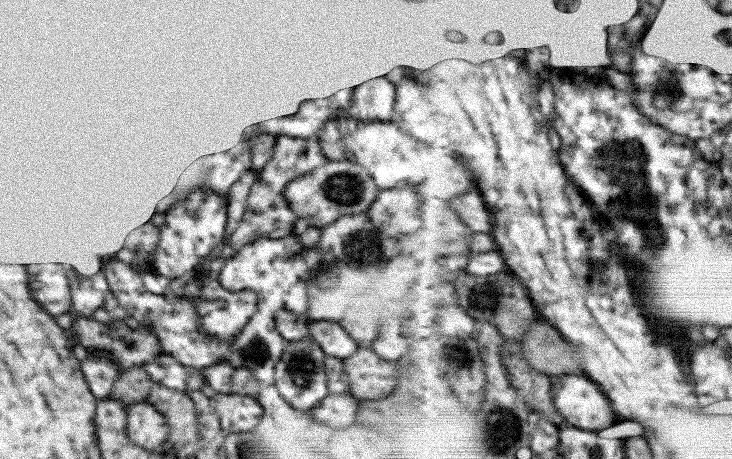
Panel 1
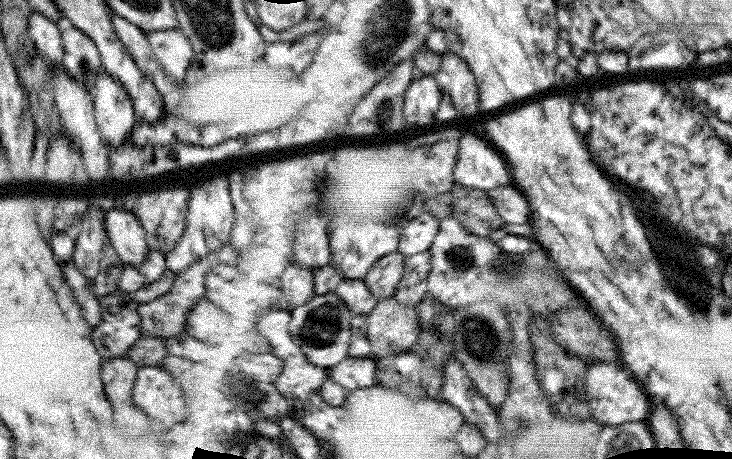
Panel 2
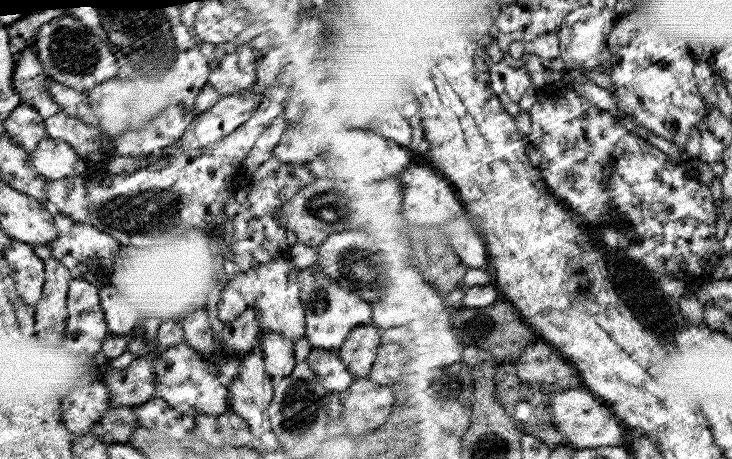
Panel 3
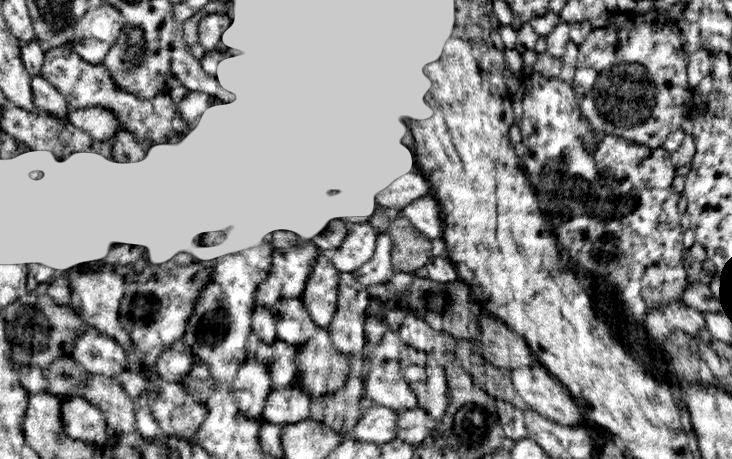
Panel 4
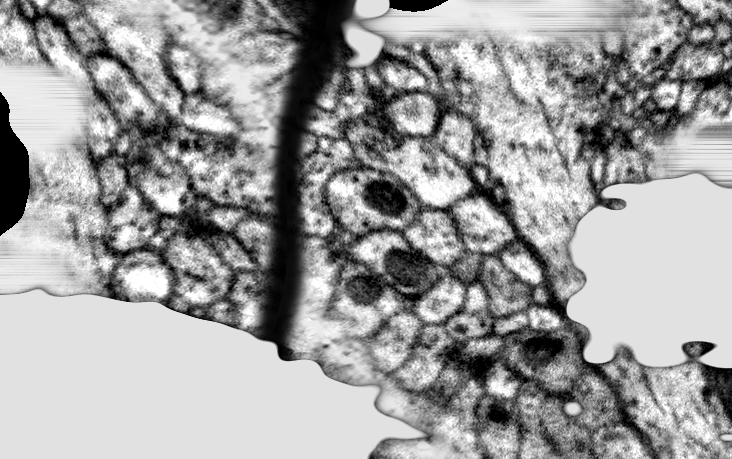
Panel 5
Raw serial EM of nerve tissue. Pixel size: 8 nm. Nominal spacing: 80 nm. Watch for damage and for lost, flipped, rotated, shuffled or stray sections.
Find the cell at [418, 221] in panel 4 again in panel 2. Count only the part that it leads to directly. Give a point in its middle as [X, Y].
[510, 203]

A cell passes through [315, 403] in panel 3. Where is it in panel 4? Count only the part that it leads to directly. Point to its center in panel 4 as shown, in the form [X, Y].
[252, 385]

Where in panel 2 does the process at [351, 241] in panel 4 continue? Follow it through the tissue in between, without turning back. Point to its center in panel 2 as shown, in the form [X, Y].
[417, 237]

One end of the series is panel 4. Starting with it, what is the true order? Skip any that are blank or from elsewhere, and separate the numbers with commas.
4, 5, 1, 3, 2

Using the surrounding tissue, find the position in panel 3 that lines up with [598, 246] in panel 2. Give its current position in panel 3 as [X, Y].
[554, 279]

